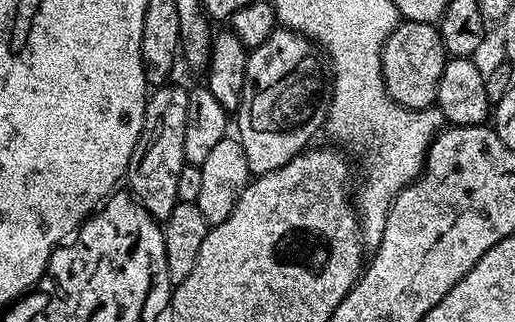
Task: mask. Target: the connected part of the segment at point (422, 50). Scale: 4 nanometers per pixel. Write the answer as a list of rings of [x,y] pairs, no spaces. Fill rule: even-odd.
[[[400,21],[385,40],[381,56],[381,72],[391,99],[410,110],[432,109],[436,105],[437,88],[441,84],[441,72],[445,72],[448,57],[438,25]]]

